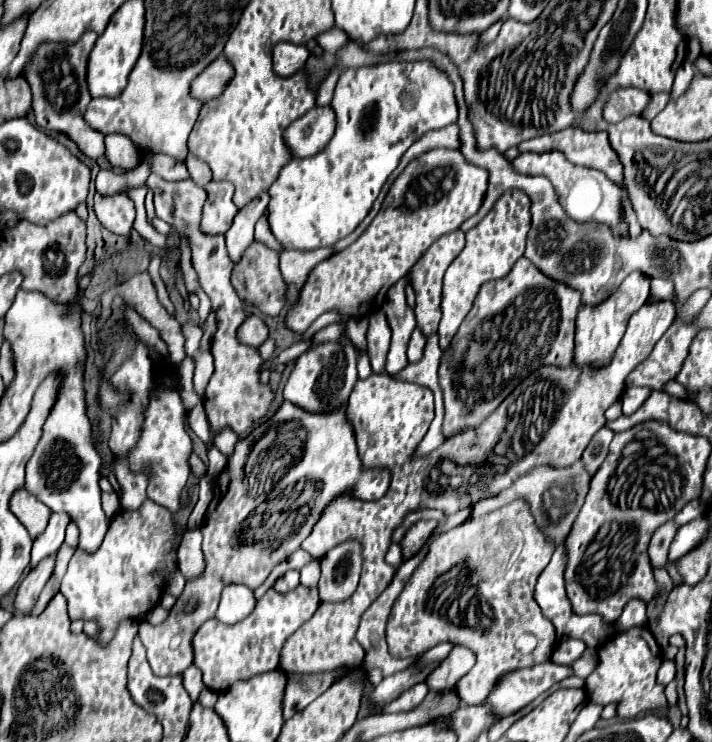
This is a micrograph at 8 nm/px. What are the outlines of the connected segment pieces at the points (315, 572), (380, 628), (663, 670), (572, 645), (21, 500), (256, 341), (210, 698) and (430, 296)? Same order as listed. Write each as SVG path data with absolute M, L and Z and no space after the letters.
M318 560L316 562L310 562L308 566L304 566L300 570L300 583L304 586L318 586L318 580L320 580L321 570Z
M384 612L380 616L366 616L360 622L360 628L358 628L358 636L356 638L358 638L358 642L362 644L362 648L366 652L364 662L362 662L362 668L366 672L370 672L374 668L380 668L384 672L384 676L392 676L392 674L400 672L400 670L406 670L416 658L396 660L396 658L392 658L388 654L386 636L384 636L386 620L388 620L388 616L384 616Z
M664 658L662 666L660 666L660 670L658 670L658 682L660 682L662 686L666 686L668 682L674 680L674 676L676 676L676 664L674 664L674 660L666 660L666 658Z
M564 640L564 642L558 642L556 650L552 652L550 660L554 664L562 664L562 666L568 666L570 662L574 662L582 652L586 650L586 644L580 642L580 640Z
M24 488L17 490L12 496L10 510L28 528L32 538L42 534L42 530L46 528L48 518L50 518L50 510L36 498L32 498L32 494L26 492Z
M250 314L250 316L244 320L244 324L240 326L238 338L240 338L240 342L244 342L244 344L248 344L248 346L258 348L258 346L268 338L268 328L266 328L264 320L260 320L260 316Z
M204 688L198 696L198 704L204 706L204 708L214 708L216 700L218 700L218 694L214 690L208 690L208 688Z
M454 230L442 238L438 238L426 252L424 256L414 264L414 268L410 270L410 284L416 292L416 322L418 328L422 330L422 334L426 338L430 338L434 334L434 330L438 330L438 322L440 322L440 294L442 294L442 276L444 270L450 266L450 262L462 252L464 248L464 232L462 230Z

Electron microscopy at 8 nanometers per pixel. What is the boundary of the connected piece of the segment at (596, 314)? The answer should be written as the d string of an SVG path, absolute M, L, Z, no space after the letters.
M630 274L624 284L618 288L614 296L604 300L596 306L580 306L578 318L576 318L576 348L574 348L574 364L584 368L590 366L594 370L600 370L612 362L612 354L616 352L616 346L620 344L626 322L650 296L650 278L644 274Z

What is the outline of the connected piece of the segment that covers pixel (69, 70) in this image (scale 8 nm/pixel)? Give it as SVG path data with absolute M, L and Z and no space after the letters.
M90 32L90 34L84 34L80 42L74 42L74 44L68 44L68 42L44 44L38 48L32 60L32 66L24 74L24 78L32 86L32 96L34 96L32 110L36 114L36 124L48 130L66 132L78 144L78 148L92 160L98 160L100 156L104 156L104 134L100 134L98 130L90 130L90 126L82 118L88 102L92 100L88 92L86 72L88 72L88 56L94 48L96 38L98 36Z

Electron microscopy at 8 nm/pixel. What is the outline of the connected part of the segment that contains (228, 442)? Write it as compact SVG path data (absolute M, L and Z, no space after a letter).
M220 430L220 434L214 434L214 446L224 454L224 456L230 456L232 454L232 448L236 444L238 436L232 434L232 430Z

